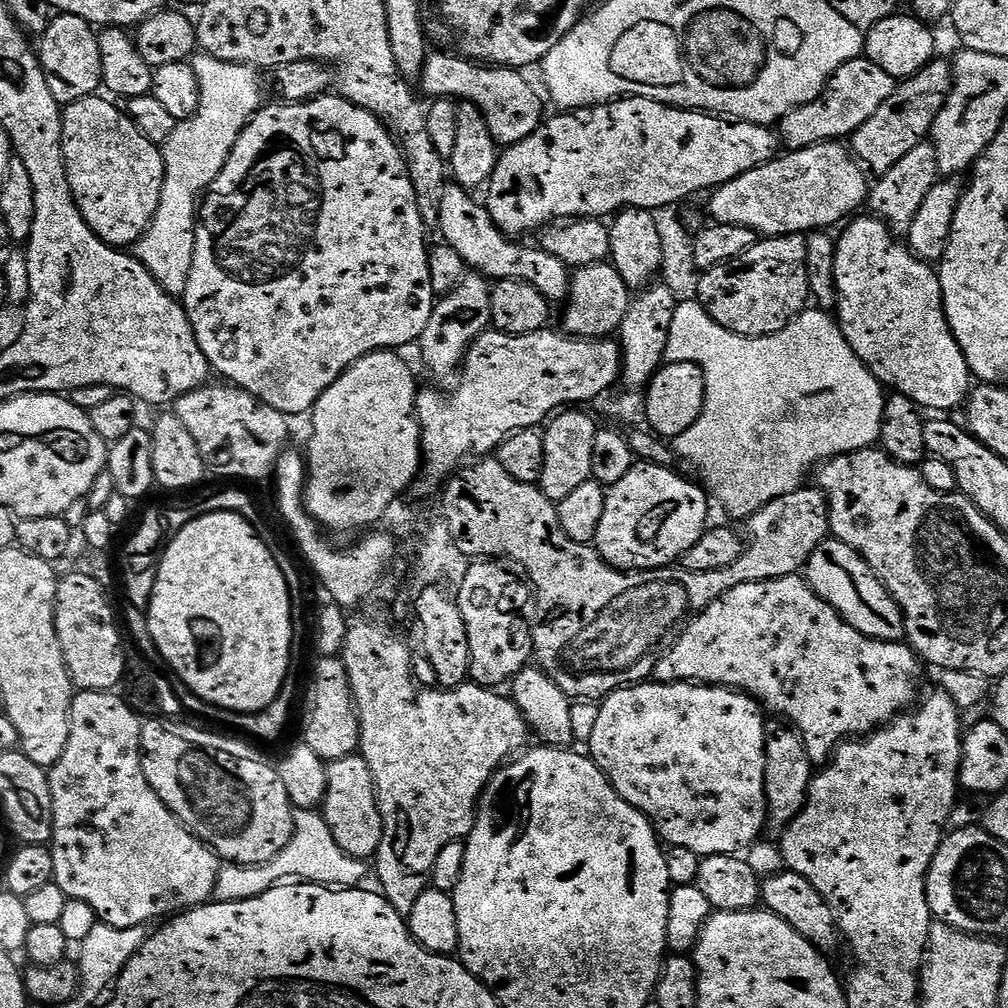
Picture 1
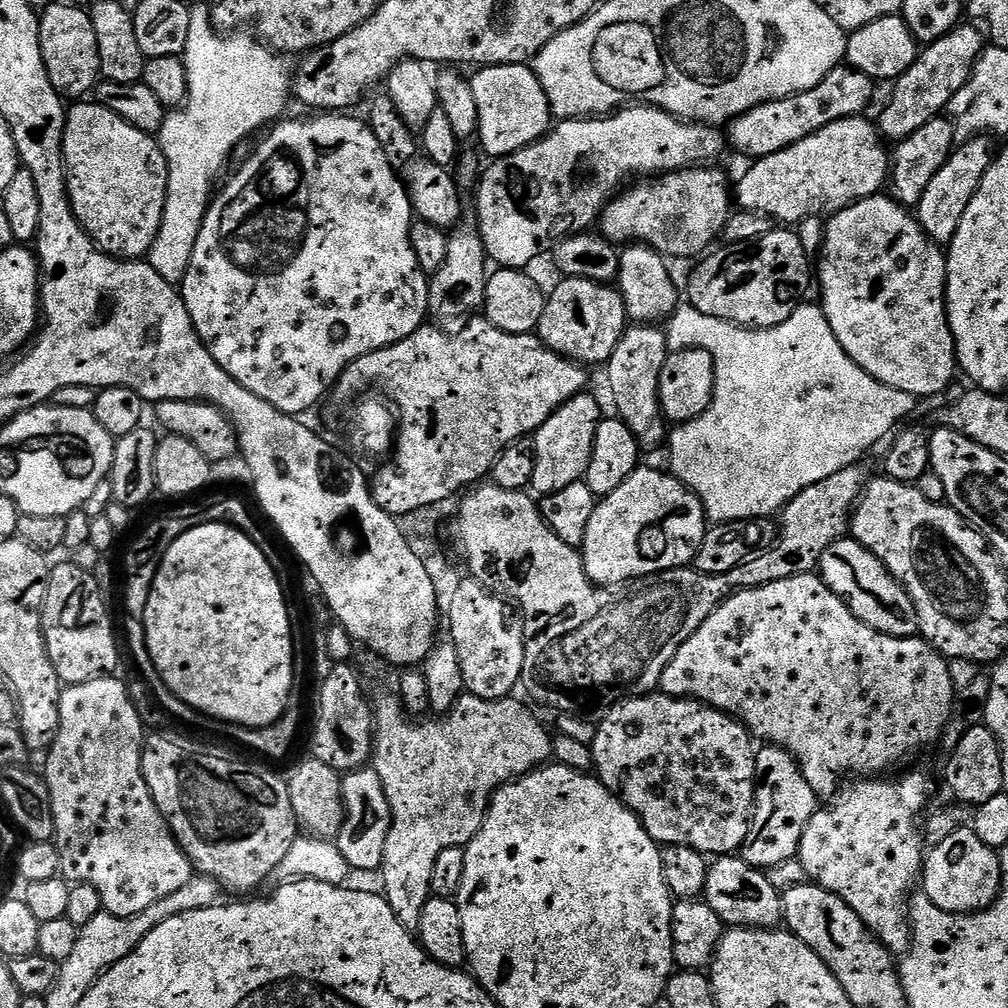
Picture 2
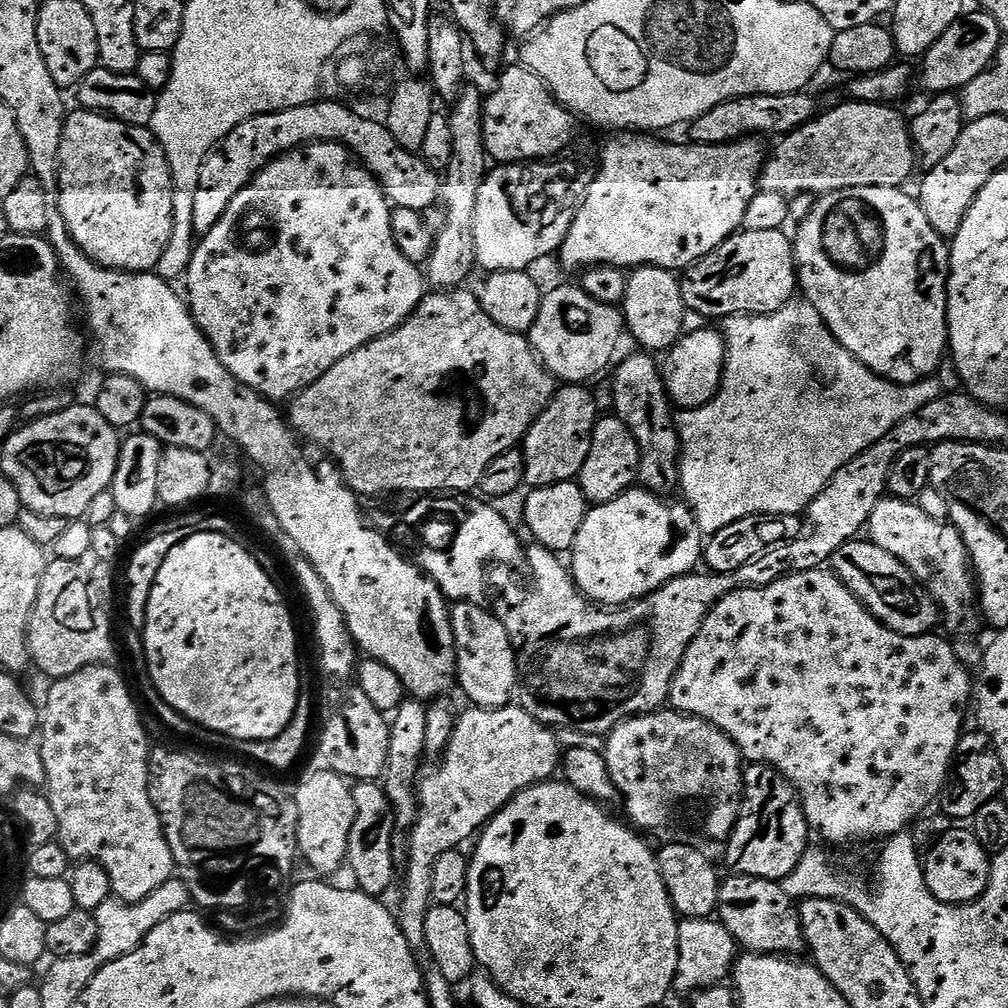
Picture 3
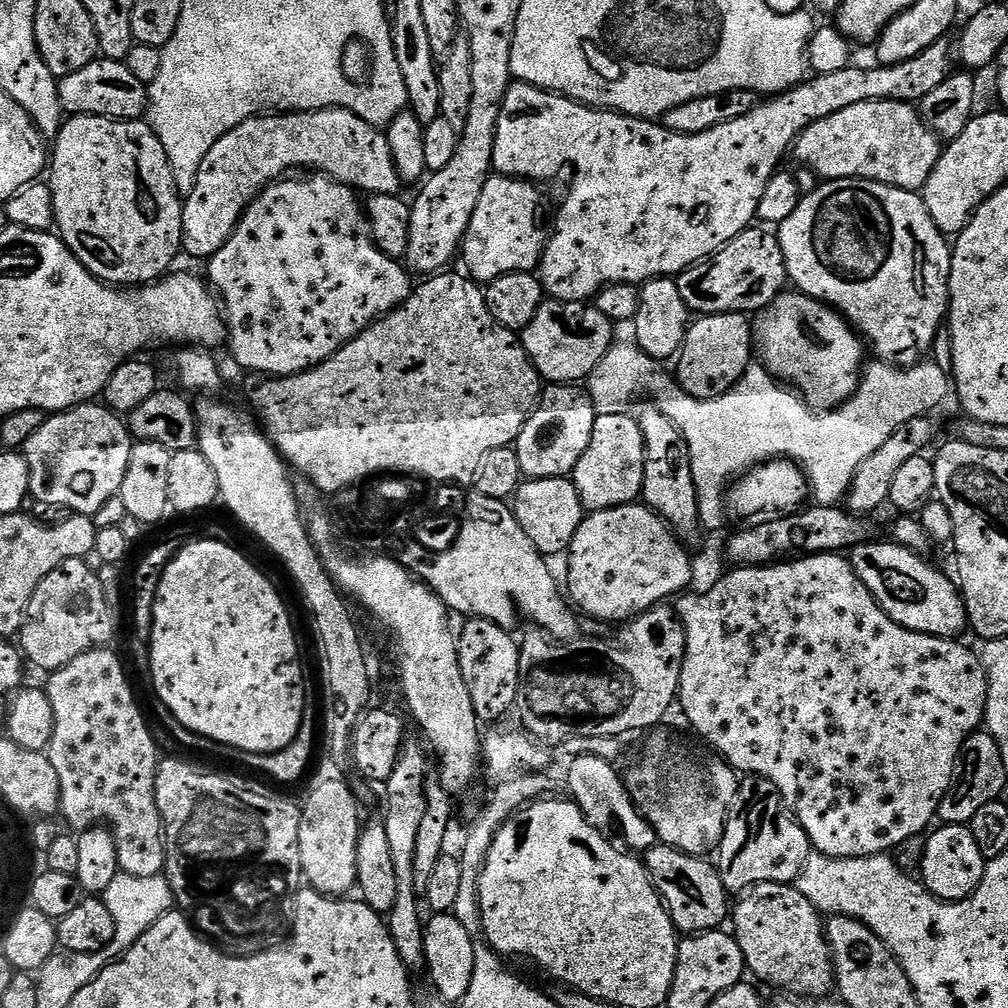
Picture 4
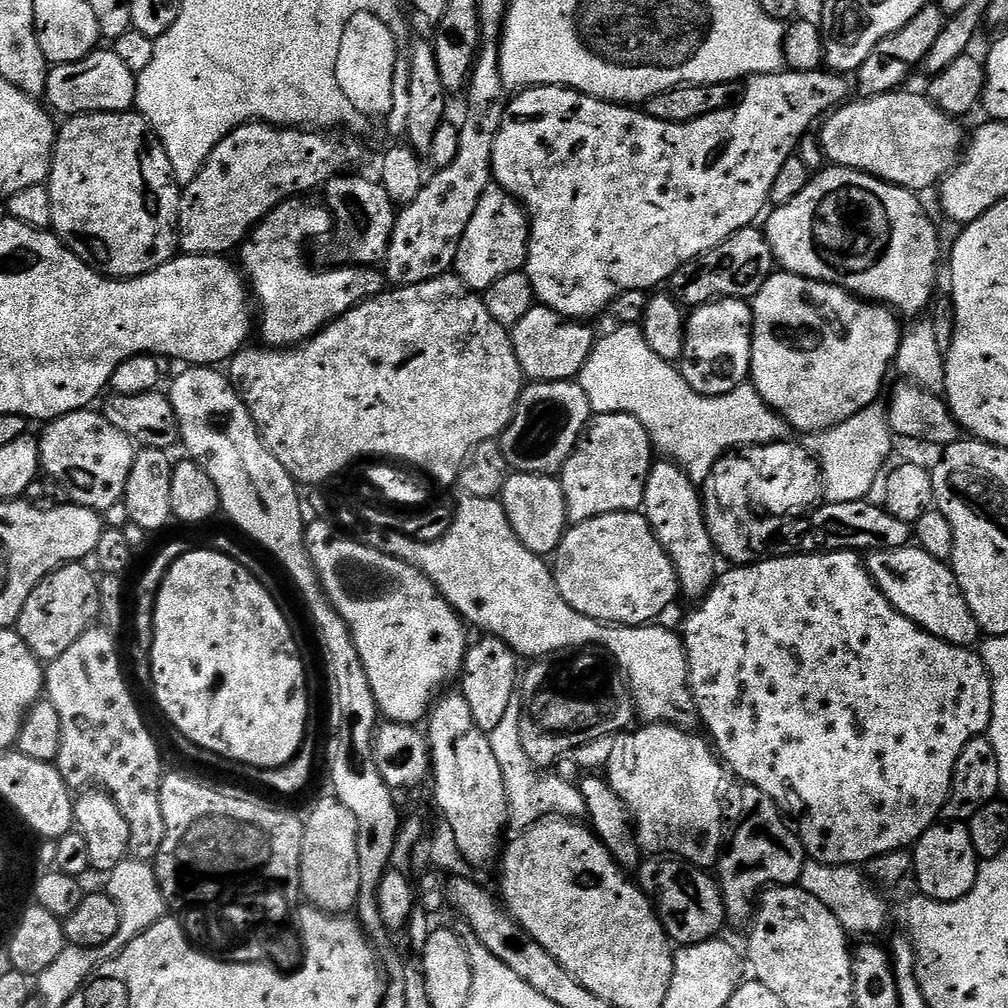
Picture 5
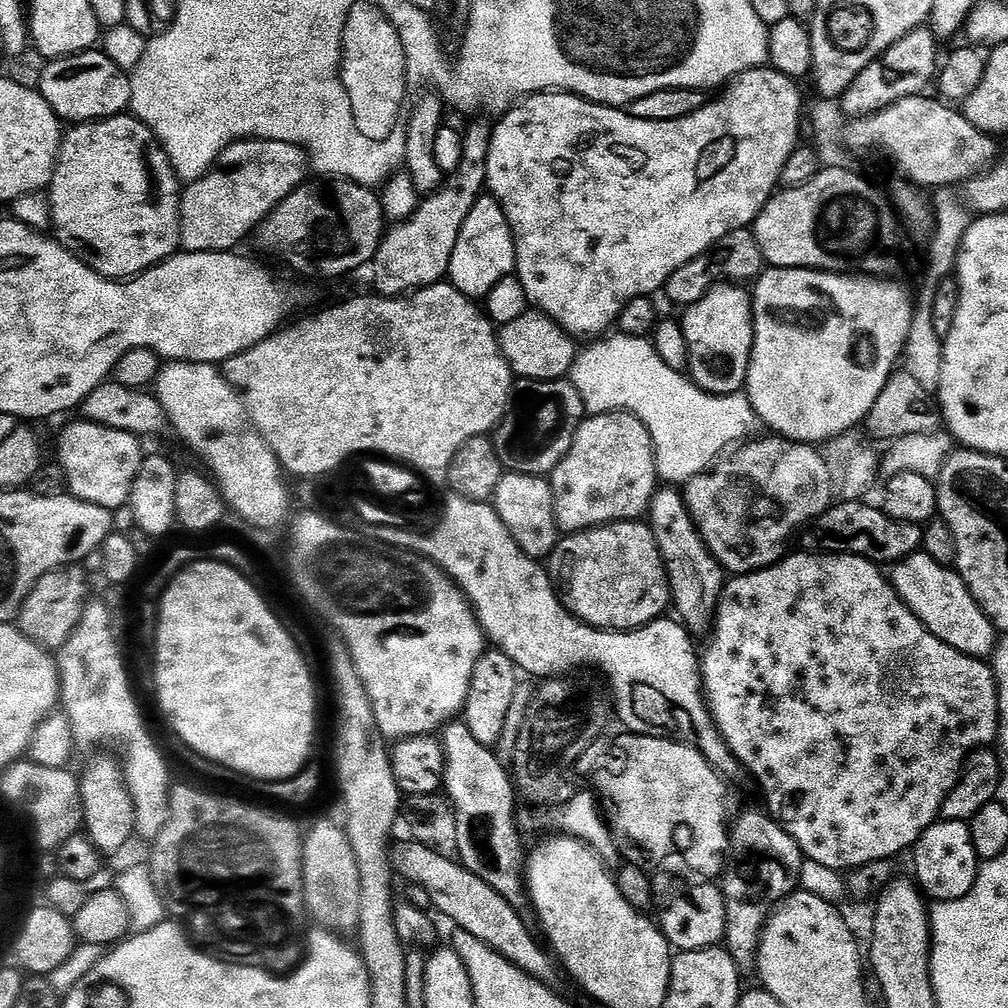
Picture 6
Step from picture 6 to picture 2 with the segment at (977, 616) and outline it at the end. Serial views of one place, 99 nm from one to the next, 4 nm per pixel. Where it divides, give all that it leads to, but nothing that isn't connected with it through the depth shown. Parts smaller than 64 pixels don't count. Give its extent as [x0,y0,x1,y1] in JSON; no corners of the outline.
[818,538,919,636]

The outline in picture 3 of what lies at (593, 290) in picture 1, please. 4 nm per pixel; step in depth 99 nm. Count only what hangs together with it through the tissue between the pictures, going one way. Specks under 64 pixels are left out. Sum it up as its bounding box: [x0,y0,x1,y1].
[526,284,626,385]

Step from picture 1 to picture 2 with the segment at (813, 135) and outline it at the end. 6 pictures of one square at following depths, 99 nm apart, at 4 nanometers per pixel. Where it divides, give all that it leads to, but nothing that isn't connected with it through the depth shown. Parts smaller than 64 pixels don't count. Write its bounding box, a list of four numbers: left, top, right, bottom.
[726,66,873,158]

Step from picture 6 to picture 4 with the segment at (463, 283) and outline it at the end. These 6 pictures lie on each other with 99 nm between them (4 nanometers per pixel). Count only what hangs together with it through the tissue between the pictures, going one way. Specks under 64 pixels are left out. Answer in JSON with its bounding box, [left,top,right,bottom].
[462,174,550,282]

